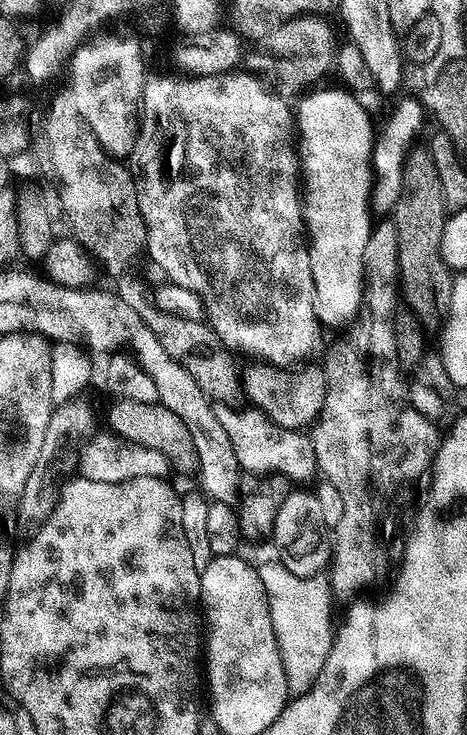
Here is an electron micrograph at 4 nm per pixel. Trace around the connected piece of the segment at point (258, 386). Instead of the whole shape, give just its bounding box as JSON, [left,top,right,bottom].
[242,362,328,430]

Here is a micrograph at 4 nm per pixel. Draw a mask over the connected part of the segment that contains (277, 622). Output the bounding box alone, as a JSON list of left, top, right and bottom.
[259,562,334,697]

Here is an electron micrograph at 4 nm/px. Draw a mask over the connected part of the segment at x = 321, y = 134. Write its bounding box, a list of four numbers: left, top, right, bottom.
[294,88,374,329]

